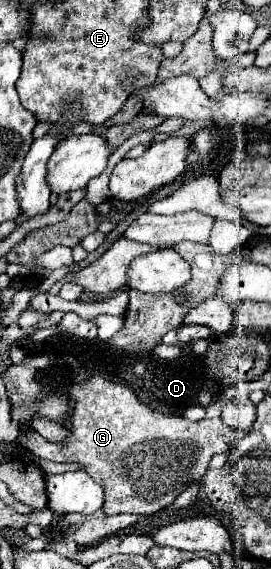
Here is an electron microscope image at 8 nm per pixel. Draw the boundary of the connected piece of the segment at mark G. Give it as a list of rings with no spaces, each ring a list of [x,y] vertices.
[[[90,377],[90,379],[86,379],[84,383],[76,383],[76,381],[74,381],[74,383],[70,385],[66,397],[68,397],[68,401],[70,401],[70,417],[68,417],[68,425],[66,425],[68,431],[70,431],[70,435],[66,437],[64,443],[50,443],[48,439],[44,439],[44,437],[42,437],[40,433],[36,433],[36,431],[22,431],[22,433],[18,435],[18,443],[20,443],[24,449],[28,449],[28,451],[32,451],[34,455],[44,457],[44,459],[48,459],[48,461],[54,461],[54,463],[78,463],[78,465],[82,465],[82,469],[104,489],[104,507],[102,507],[104,515],[120,515],[120,513],[130,513],[130,515],[154,515],[154,513],[158,513],[160,509],[168,507],[192,481],[200,481],[200,479],[202,479],[202,475],[204,475],[206,469],[208,469],[208,461],[210,461],[212,455],[216,455],[216,453],[226,453],[226,445],[228,445],[228,447],[234,447],[234,445],[238,443],[238,439],[240,439],[240,437],[238,437],[238,431],[236,431],[236,435],[230,435],[230,437],[228,437],[228,425],[224,425],[222,419],[190,421],[190,419],[186,419],[186,417],[166,415],[166,413],[162,413],[162,411],[158,411],[158,409],[152,409],[150,405],[142,403],[128,387],[124,387],[124,385],[120,385],[120,383],[112,383],[112,381],[104,379],[104,377]]]

